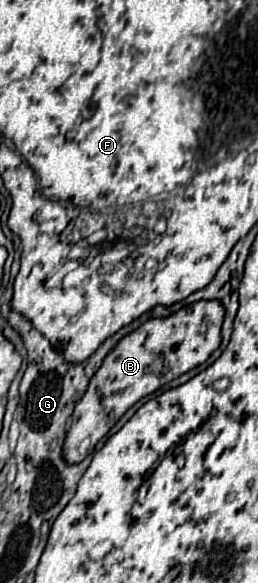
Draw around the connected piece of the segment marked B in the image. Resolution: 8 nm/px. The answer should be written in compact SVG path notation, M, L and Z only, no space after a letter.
M197 301L169 317L153 317L139 329L127 333L107 353L95 377L91 377L87 393L75 403L71 427L63 443L63 459L71 465L83 461L133 403L205 363L221 345L223 315L223 305L219 301Z

